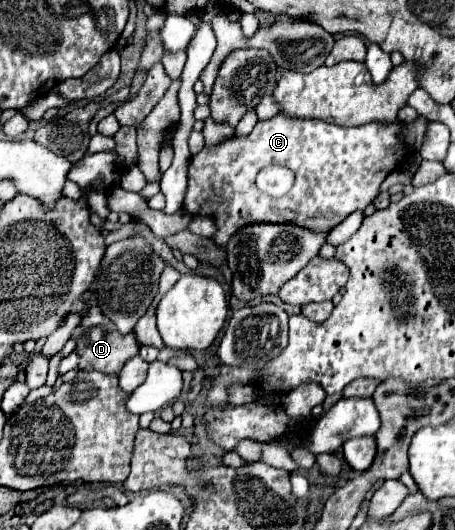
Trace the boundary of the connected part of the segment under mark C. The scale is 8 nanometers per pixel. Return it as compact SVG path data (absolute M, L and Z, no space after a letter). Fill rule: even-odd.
M276 114L270 120L258 122L254 130L244 138L228 138L212 148L202 148L198 154L190 158L188 166L188 190L184 198L184 210L190 214L214 216L218 224L218 232L214 242L218 246L226 246L228 238L242 228L246 222L296 222L306 224L306 228L320 230L320 228L334 228L340 224L348 214L354 210L364 210L376 196L382 180L398 166L406 166L410 160L408 150L396 136L400 124L366 124L358 128L344 128L334 126L322 120L296 120L284 114ZM270 164L280 164L290 168L296 174L296 182L292 190L282 198L270 198L260 194L254 186L256 174Z

